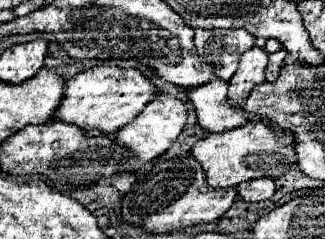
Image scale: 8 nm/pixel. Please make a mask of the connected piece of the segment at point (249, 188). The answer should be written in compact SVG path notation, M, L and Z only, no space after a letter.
M257 178L257 180L247 180L237 186L239 198L245 202L261 202L269 200L275 194L275 184L271 178Z

